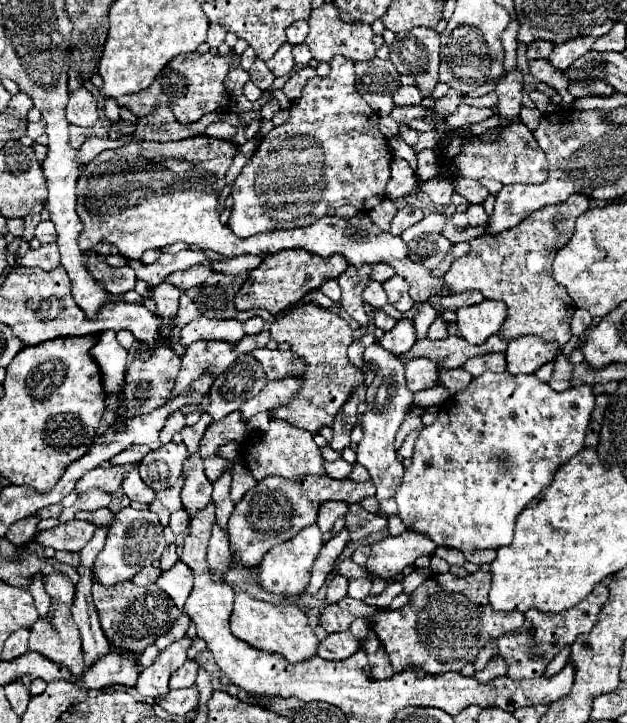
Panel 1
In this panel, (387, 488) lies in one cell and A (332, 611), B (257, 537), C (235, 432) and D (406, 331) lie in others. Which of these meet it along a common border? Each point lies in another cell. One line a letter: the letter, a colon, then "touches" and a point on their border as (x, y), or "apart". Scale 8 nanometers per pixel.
A: apart
B: touches (374, 487)
C: apart
D: touches (386, 349)

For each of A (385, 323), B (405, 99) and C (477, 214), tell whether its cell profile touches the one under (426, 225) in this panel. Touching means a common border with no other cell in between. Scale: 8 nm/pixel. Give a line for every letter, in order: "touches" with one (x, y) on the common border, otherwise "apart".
A: apart
B: apart
C: apart

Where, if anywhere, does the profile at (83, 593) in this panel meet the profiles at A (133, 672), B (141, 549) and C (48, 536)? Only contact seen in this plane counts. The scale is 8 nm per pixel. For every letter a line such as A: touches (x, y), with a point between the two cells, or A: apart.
A: touches (97, 660)
B: touches (92, 573)
C: touches (68, 551)

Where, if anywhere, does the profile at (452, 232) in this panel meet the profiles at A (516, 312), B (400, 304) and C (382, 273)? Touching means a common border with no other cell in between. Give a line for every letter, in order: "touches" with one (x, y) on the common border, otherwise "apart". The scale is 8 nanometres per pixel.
A: touches (478, 237)
B: apart
C: apart

